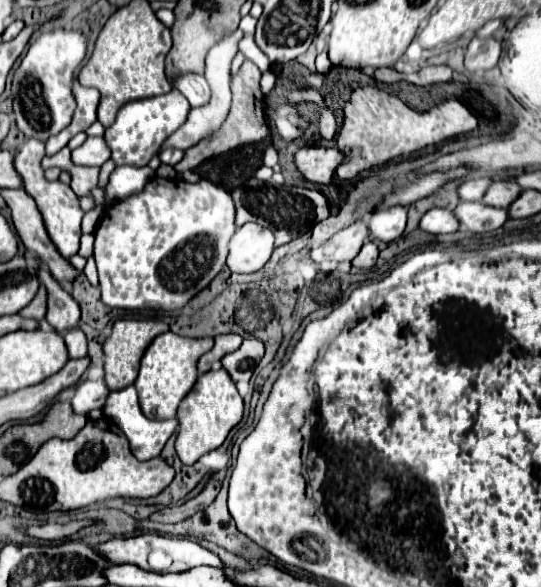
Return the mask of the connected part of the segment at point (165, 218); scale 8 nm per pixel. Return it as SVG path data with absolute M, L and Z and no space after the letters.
M152 178L142 192L132 194L106 208L102 222L94 232L94 258L100 274L102 302L110 308L126 310L180 310L226 266L228 242L234 232L234 202L230 192L226 192L224 188L212 184L210 180L190 184L180 178Z

